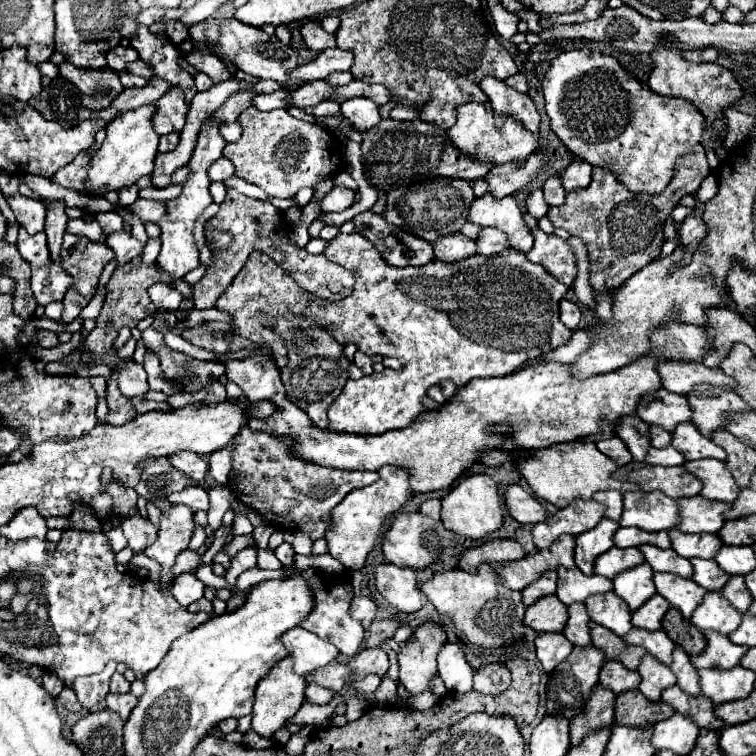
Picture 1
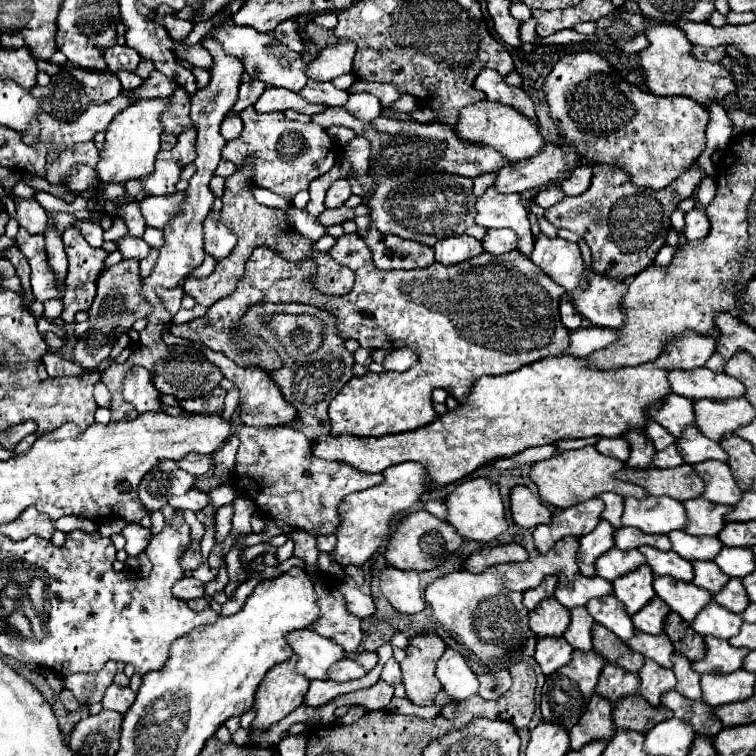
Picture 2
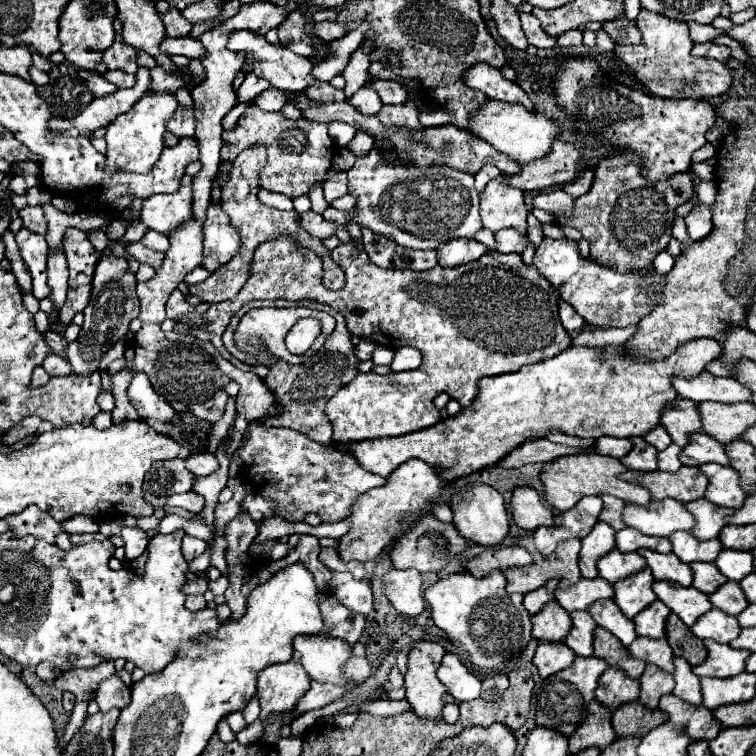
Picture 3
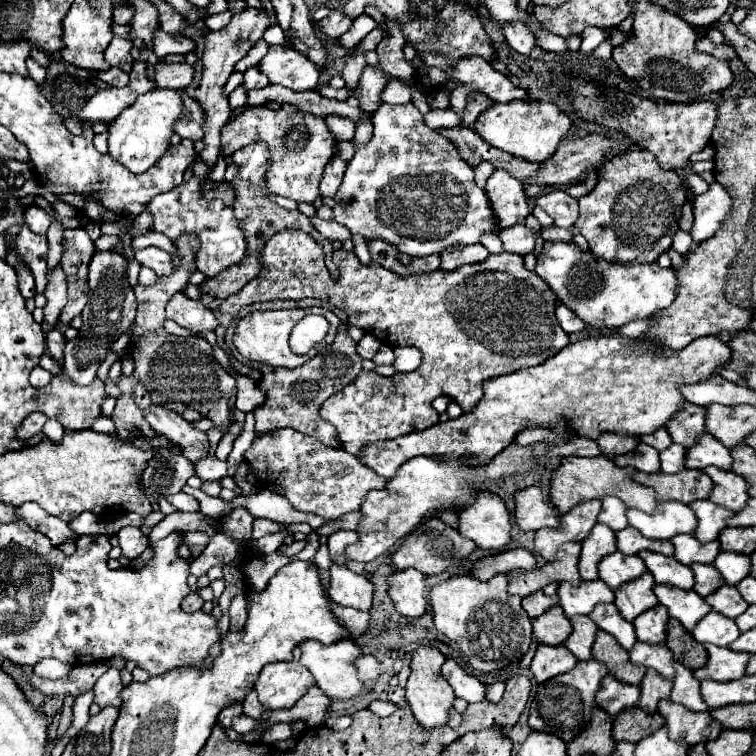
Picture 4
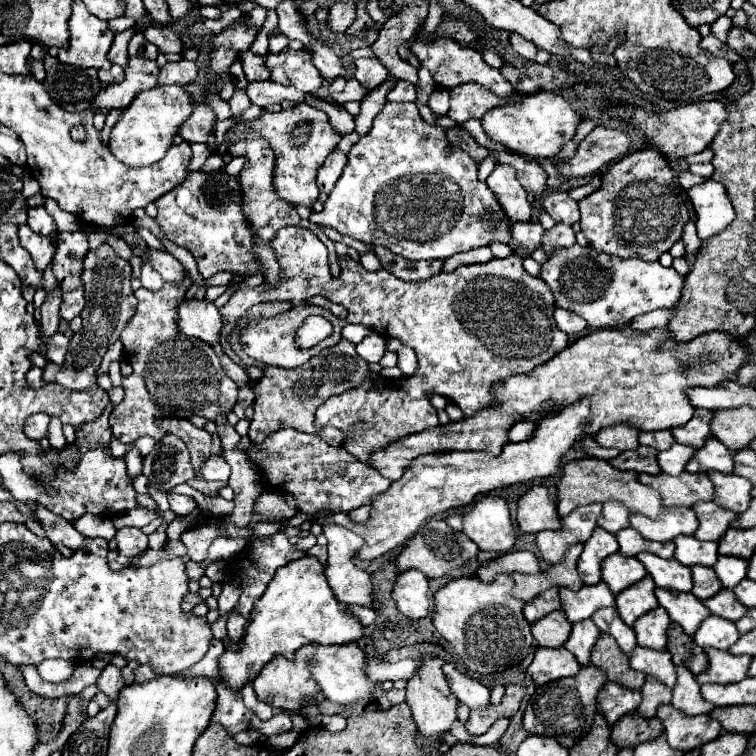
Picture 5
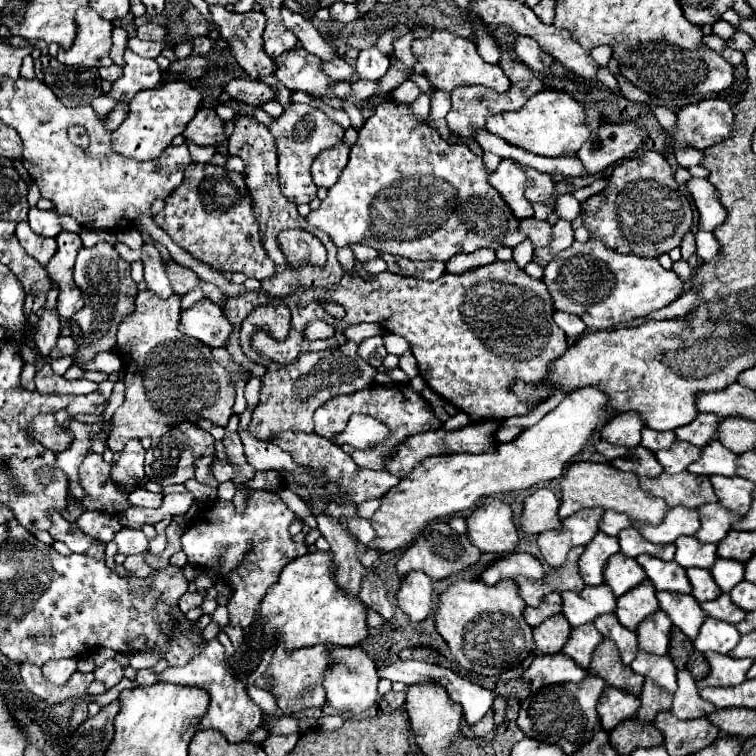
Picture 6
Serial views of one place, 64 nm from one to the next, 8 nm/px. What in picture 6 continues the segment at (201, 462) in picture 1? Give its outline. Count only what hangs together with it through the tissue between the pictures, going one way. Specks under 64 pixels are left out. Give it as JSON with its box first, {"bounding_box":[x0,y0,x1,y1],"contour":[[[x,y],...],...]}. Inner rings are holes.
{"bounding_box":[210,458,236,482],"contour":[[[218,458],[210,464],[210,470],[212,470],[212,476],[214,476],[218,482],[228,482],[228,480],[232,480],[234,474],[236,474],[236,470],[234,470],[226,460],[218,460]]]}

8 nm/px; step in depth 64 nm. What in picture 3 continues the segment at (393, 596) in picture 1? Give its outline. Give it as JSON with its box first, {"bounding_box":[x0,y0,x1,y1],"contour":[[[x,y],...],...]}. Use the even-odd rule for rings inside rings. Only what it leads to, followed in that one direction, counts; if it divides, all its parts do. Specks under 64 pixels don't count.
{"bounding_box":[382,568,426,616],"contour":[[[390,568],[382,576],[384,594],[402,616],[418,616],[426,608],[420,572]]]}

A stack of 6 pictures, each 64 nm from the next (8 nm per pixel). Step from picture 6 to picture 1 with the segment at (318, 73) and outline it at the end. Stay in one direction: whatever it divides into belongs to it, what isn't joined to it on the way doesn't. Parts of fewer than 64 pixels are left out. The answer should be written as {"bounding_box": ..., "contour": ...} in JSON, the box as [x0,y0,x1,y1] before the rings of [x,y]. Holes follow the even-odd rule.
{"bounding_box":[190,2,298,90],"contour":[[[226,2],[208,20],[204,20],[200,24],[192,24],[190,40],[192,40],[194,48],[196,50],[206,50],[208,48],[214,56],[232,62],[236,68],[240,68],[246,74],[252,74],[258,80],[268,80],[268,78],[280,80],[280,82],[286,82],[290,90],[296,90],[298,84],[294,84],[288,78],[288,72],[298,66],[296,64],[296,52],[290,46],[276,40],[276,36],[268,36],[260,28],[238,22],[234,18],[234,12],[236,12],[234,2]]]}

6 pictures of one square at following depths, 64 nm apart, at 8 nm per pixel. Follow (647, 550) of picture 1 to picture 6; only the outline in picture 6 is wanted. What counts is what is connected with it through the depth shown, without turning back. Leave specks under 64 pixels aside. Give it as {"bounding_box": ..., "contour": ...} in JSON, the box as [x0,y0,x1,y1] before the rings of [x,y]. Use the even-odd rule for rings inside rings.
{"bounding_box":[638,554,692,594],"contour":[[[640,554],[638,564],[646,570],[648,578],[656,586],[656,590],[666,590],[666,592],[680,592],[680,594],[690,594],[692,586],[686,576],[686,570],[676,564],[674,560],[664,562],[656,556],[650,554]]]}

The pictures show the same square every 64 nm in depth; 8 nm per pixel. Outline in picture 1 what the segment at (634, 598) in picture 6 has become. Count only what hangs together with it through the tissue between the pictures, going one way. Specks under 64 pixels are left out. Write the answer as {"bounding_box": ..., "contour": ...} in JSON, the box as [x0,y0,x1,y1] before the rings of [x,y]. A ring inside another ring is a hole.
{"bounding_box":[614,562,656,610],"contour":[[[648,562],[640,564],[638,568],[632,568],[628,572],[620,572],[614,582],[614,592],[626,600],[630,610],[640,608],[652,594],[656,594],[654,582],[652,582],[652,568]]]}

